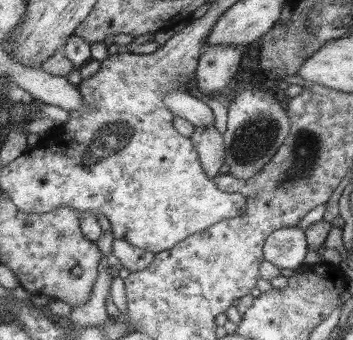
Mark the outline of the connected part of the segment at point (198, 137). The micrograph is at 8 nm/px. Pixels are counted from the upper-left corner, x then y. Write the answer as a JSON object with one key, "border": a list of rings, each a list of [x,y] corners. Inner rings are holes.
{"border":[[[210,124],[207,128],[195,127],[190,138],[195,143],[200,162],[208,177],[212,179],[218,174],[225,174],[228,146],[225,146],[224,135],[217,131],[216,126]]]}

